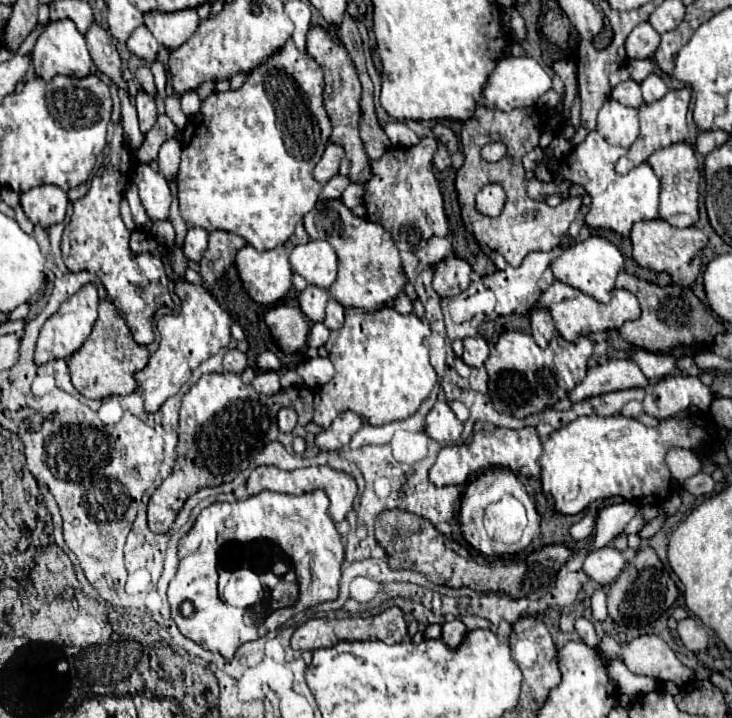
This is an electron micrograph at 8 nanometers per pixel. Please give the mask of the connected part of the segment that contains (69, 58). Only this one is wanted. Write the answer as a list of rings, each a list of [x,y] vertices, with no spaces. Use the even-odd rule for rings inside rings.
[[[69,19],[51,21],[45,27],[45,31],[39,35],[31,57],[33,57],[35,73],[45,81],[51,81],[55,75],[87,77],[91,71],[91,57],[89,57],[89,51],[85,47],[85,37],[77,31],[73,21],[69,21]]]

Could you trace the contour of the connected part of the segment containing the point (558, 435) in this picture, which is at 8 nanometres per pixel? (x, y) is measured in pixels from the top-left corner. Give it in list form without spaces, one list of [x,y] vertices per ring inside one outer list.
[[[609,415],[609,417],[577,417],[577,421],[571,421],[569,425],[553,431],[547,441],[543,441],[543,455],[541,455],[541,489],[543,493],[553,497],[555,511],[559,515],[575,515],[583,511],[589,503],[613,495],[621,495],[623,499],[635,503],[635,505],[659,505],[667,499],[671,491],[671,473],[665,465],[665,453],[671,447],[685,447],[701,455],[705,455],[705,441],[711,441],[711,423],[707,425],[707,419],[697,417],[685,417],[685,419],[665,419],[659,427],[645,427],[637,419],[623,417],[623,415]]]

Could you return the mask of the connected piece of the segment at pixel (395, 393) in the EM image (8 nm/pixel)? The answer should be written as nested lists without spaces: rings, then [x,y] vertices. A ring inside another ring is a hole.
[[[347,309],[345,325],[337,331],[331,331],[325,343],[329,359],[335,365],[335,377],[329,383],[325,383],[319,389],[319,393],[315,393],[313,421],[321,429],[327,429],[335,419],[335,413],[343,411],[355,411],[369,425],[385,425],[413,415],[437,383],[437,373],[429,363],[429,335],[429,325],[417,319],[415,313],[401,315],[395,309],[379,309],[377,313],[367,313],[359,309]]]

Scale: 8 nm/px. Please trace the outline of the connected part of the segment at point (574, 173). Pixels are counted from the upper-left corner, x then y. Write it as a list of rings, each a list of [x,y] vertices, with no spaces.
[[[591,131],[583,143],[579,143],[557,167],[555,181],[567,179],[575,185],[585,187],[591,197],[591,207],[585,217],[585,225],[593,229],[611,229],[623,237],[629,237],[631,225],[635,221],[657,219],[659,209],[659,179],[649,163],[641,163],[627,175],[615,173],[615,163],[623,157],[627,149],[609,145],[597,131]]]

